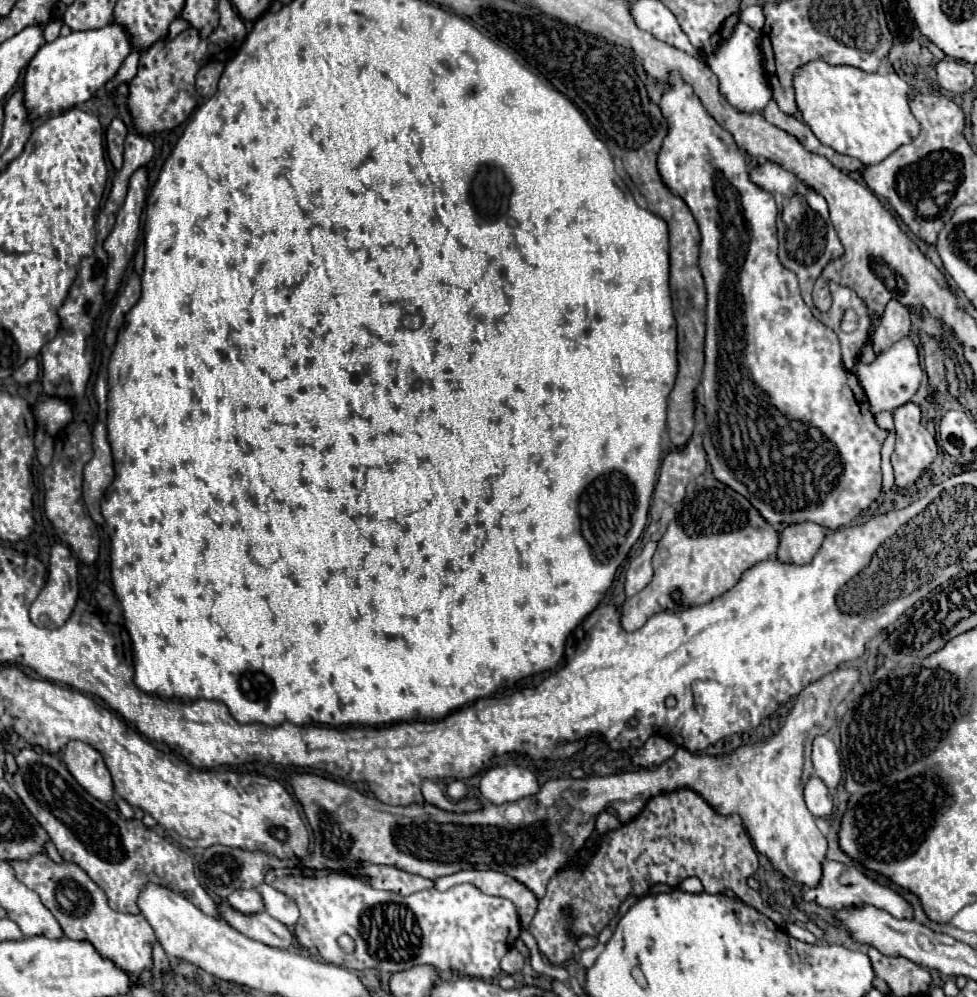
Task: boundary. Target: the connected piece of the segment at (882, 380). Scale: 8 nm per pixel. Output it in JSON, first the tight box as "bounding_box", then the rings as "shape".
{"bounding_box":[851,338,923,414],"shape":[[[911,338],[899,340],[889,350],[879,354],[871,364],[857,362],[851,372],[857,376],[861,388],[865,390],[865,396],[871,404],[873,414],[883,412],[883,410],[893,412],[901,404],[909,402],[913,398],[913,394],[917,392],[921,378],[923,378],[923,370],[921,370],[921,364],[919,364],[919,352],[917,352],[917,346],[913,344]]]}

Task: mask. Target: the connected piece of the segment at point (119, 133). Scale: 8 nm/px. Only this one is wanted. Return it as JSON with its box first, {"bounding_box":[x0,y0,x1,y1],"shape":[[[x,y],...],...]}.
{"bounding_box":[107,118,127,170],"shape":[[[113,118],[107,128],[107,154],[109,154],[109,160],[115,166],[115,170],[121,170],[121,164],[123,164],[125,136],[127,136],[127,128],[125,128],[123,120]]]}

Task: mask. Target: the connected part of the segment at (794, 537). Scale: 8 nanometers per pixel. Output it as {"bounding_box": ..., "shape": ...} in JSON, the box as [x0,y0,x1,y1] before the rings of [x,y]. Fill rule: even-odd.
{"bounding_box":[777,522,825,564],"shape":[[[803,522],[797,526],[787,526],[779,536],[777,560],[787,564],[809,564],[809,560],[813,560],[821,548],[823,538],[825,528],[819,524]]]}

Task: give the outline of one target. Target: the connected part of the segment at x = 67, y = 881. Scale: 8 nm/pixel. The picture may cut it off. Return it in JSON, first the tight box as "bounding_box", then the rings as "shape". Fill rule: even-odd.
{"bounding_box":[11,854,155,980],"shape":[[[37,854],[27,862],[11,862],[17,878],[35,890],[47,910],[57,918],[65,936],[71,940],[89,940],[103,958],[113,960],[135,980],[143,970],[153,968],[151,946],[155,942],[153,928],[143,914],[121,914],[109,908],[105,892],[73,862],[55,864],[49,856]]]}

